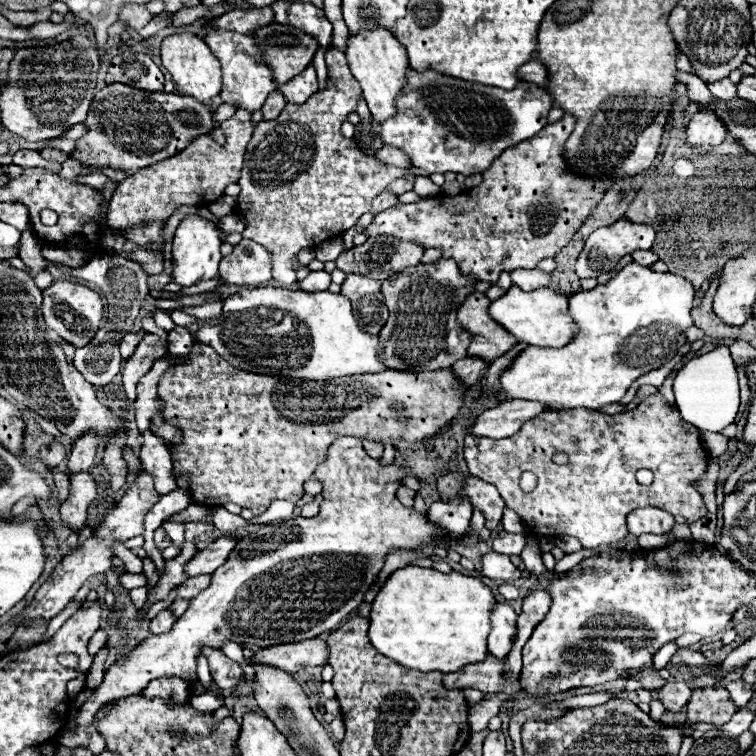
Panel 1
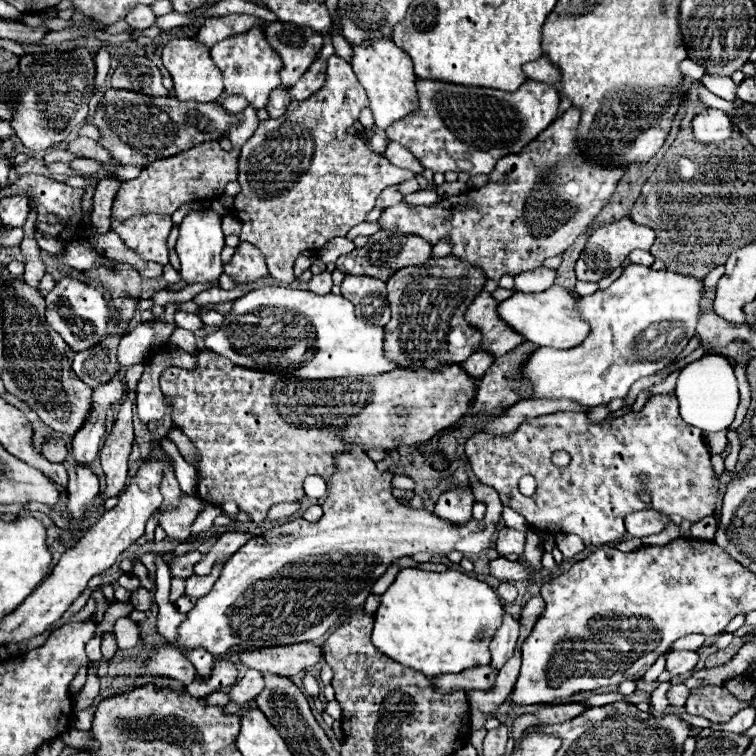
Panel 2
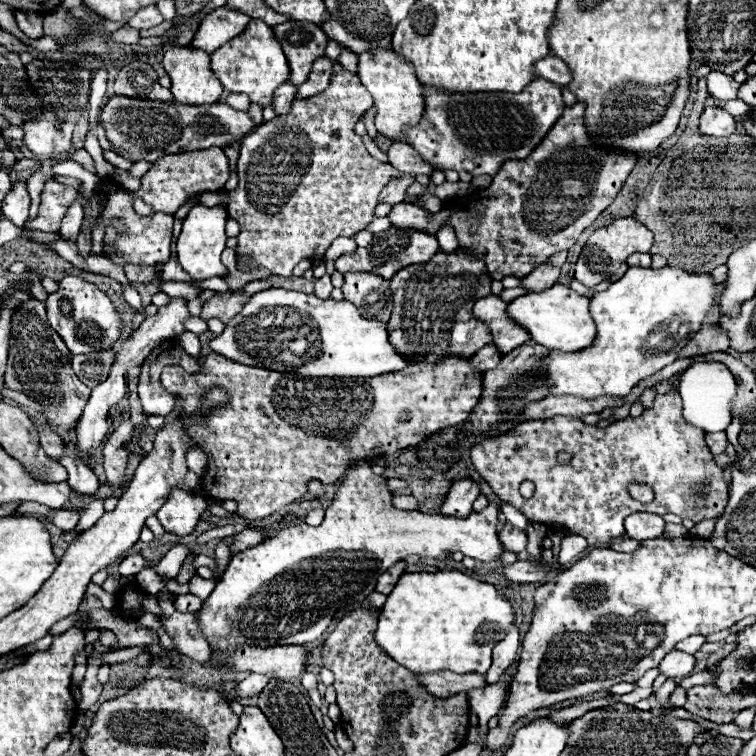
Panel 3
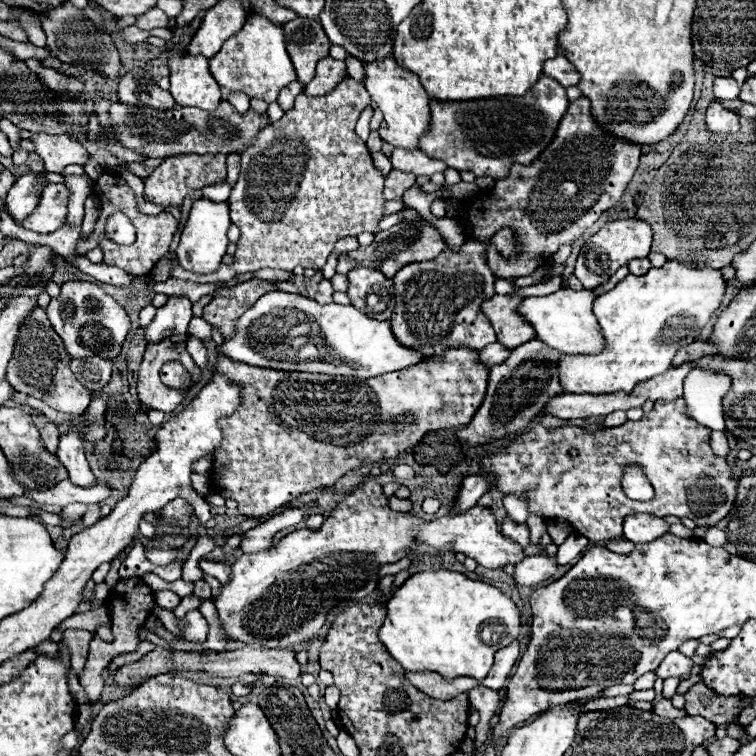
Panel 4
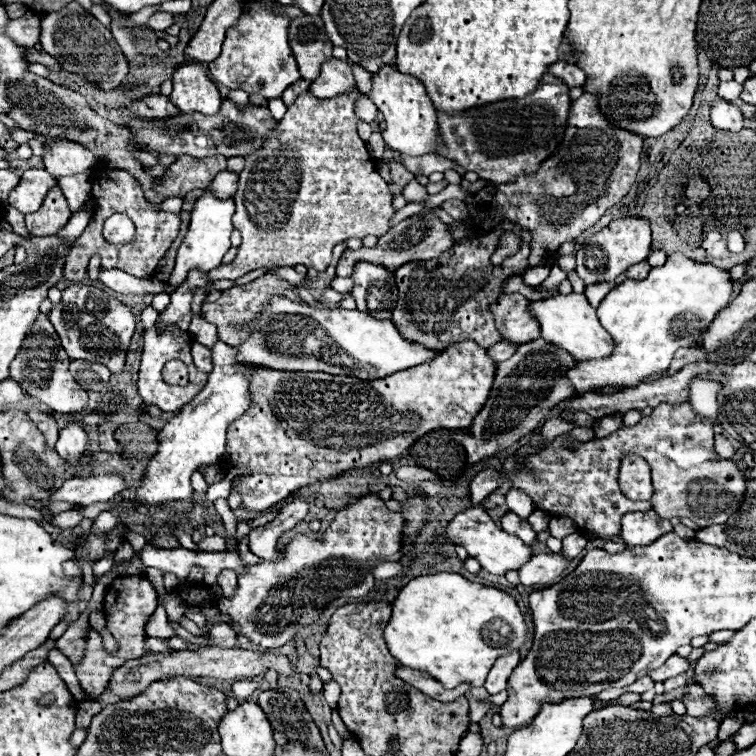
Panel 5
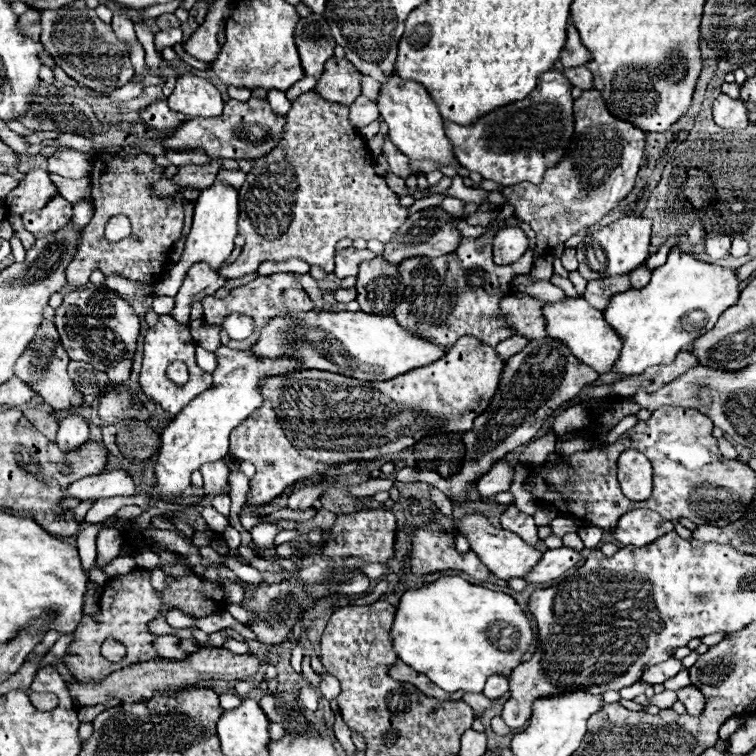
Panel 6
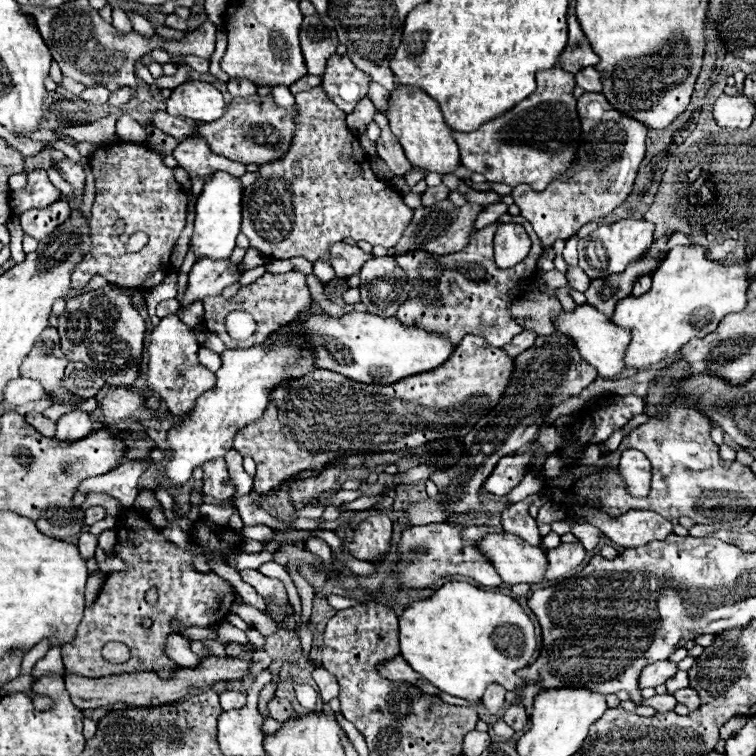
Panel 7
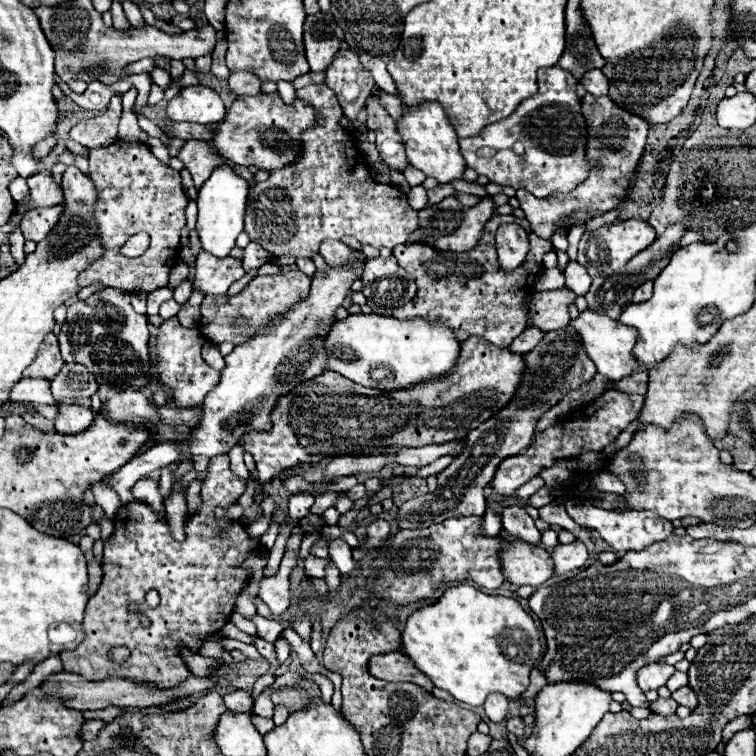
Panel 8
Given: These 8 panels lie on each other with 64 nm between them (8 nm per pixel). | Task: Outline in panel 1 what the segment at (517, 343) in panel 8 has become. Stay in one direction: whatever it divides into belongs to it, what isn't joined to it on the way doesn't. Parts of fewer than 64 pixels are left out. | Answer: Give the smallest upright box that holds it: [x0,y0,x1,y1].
[452,356,488,386]

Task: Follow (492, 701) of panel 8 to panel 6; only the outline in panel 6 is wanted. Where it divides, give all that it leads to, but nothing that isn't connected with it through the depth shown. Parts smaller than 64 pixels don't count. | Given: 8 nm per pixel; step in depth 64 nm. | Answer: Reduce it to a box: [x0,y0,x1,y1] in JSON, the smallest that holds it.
[482,674,508,700]

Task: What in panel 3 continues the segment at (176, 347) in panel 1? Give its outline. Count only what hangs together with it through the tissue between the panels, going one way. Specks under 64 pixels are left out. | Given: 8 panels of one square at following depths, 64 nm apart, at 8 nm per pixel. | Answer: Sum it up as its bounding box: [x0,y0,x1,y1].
[178,332,202,360]

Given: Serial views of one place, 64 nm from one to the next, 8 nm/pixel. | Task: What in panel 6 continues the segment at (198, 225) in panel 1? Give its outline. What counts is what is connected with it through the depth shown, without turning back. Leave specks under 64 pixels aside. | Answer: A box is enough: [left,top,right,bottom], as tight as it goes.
[150,180,238,298]

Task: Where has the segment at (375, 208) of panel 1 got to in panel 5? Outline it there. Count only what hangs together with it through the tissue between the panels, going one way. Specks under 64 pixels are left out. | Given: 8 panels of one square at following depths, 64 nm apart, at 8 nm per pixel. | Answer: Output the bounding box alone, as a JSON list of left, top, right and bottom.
[390,152,414,196]

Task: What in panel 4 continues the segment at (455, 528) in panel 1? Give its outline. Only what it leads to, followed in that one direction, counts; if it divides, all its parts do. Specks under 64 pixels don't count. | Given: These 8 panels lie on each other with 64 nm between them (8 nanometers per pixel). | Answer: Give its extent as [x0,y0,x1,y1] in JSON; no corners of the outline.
[452,474,492,514]

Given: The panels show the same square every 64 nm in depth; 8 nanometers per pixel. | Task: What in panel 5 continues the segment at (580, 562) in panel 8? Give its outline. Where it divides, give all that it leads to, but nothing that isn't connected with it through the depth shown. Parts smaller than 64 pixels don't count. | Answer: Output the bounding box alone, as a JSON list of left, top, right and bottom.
[518,552,570,586]

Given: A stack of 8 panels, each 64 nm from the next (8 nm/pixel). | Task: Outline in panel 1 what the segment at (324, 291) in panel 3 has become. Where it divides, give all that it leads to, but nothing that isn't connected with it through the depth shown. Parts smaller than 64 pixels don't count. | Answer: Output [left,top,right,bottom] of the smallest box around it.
[300,272,330,292]

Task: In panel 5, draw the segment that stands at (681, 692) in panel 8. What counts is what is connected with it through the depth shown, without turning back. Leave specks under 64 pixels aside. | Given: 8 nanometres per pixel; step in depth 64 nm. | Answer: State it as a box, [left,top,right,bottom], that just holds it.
[682,684,716,716]

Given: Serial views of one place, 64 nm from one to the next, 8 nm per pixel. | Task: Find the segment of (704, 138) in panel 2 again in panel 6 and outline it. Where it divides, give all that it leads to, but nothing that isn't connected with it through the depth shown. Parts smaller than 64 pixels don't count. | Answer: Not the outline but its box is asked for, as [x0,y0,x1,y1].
[714,94,750,130]

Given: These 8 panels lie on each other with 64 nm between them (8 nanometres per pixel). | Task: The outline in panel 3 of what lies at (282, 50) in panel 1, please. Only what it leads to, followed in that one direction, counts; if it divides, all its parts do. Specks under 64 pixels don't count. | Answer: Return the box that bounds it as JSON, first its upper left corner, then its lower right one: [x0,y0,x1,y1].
[274,20,328,84]

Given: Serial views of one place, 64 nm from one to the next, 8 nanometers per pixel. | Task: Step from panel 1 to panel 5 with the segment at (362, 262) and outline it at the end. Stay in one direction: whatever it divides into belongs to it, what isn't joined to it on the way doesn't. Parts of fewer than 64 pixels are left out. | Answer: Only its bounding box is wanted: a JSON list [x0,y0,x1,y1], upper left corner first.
[336,212,454,276]

